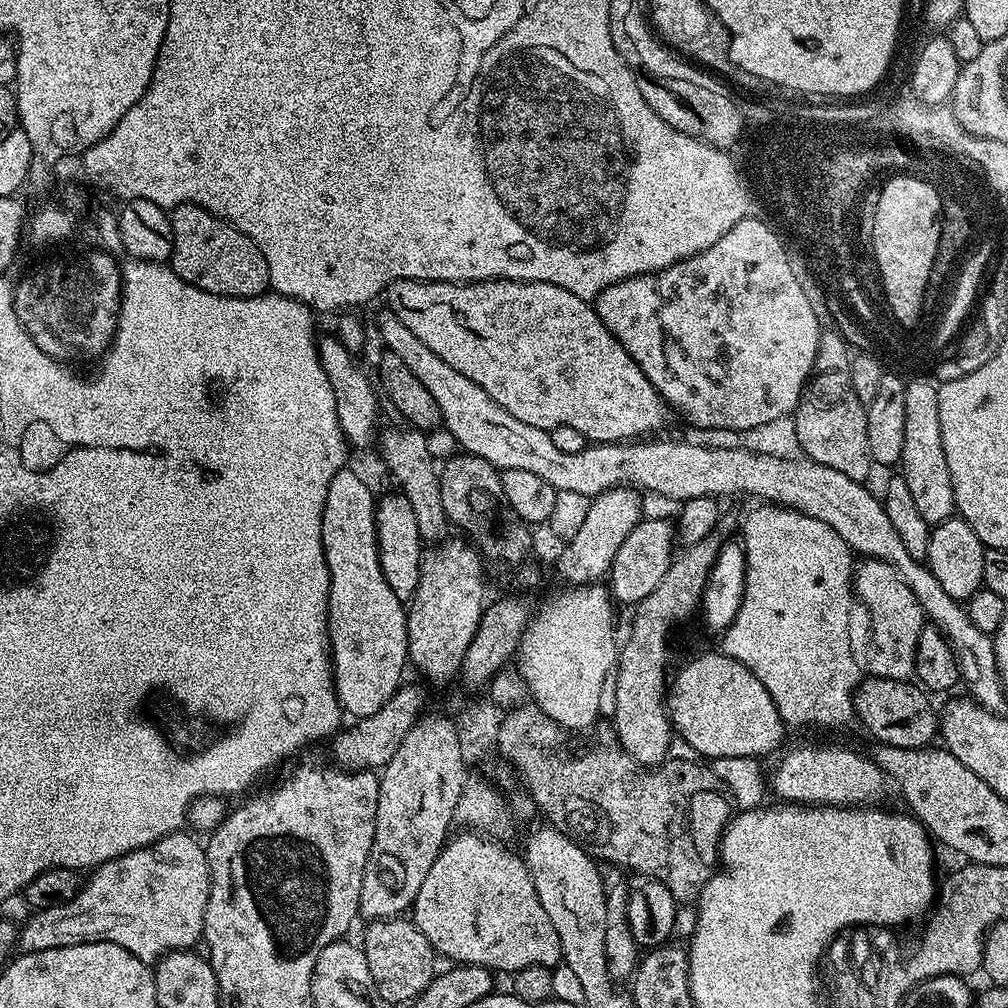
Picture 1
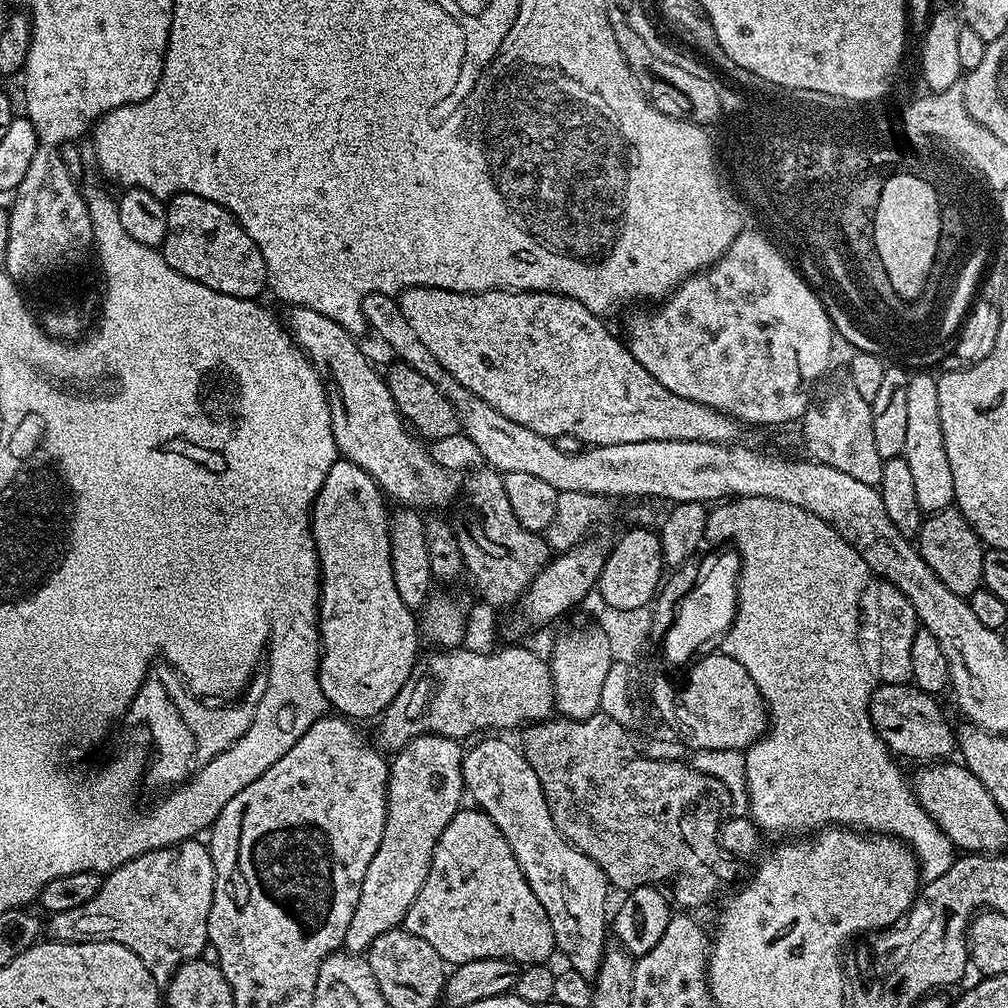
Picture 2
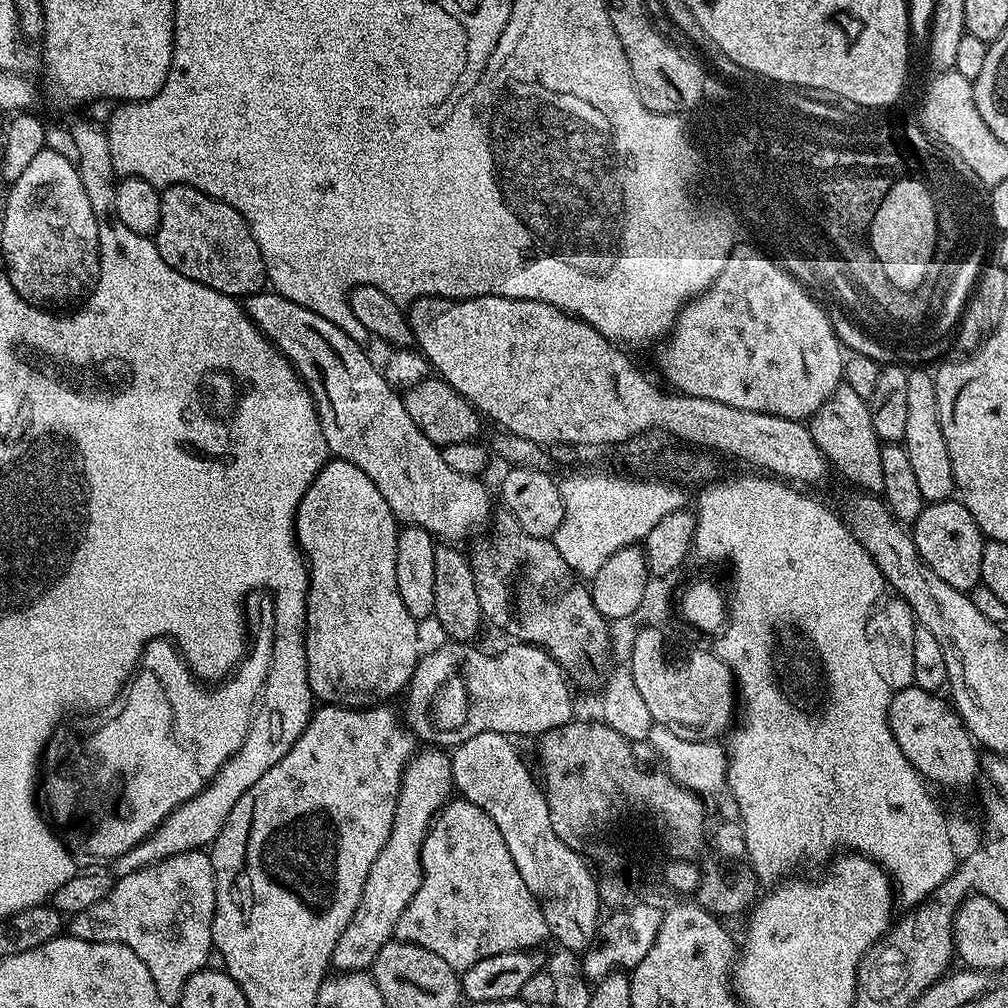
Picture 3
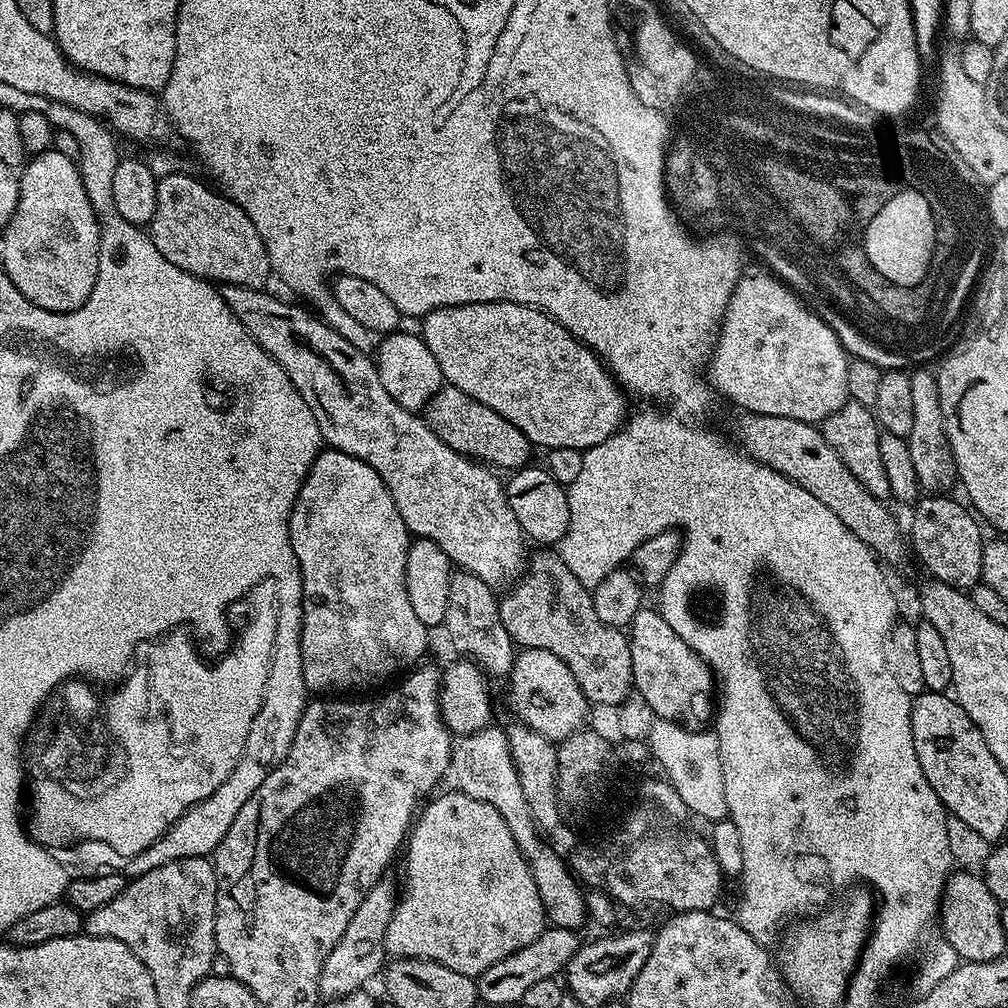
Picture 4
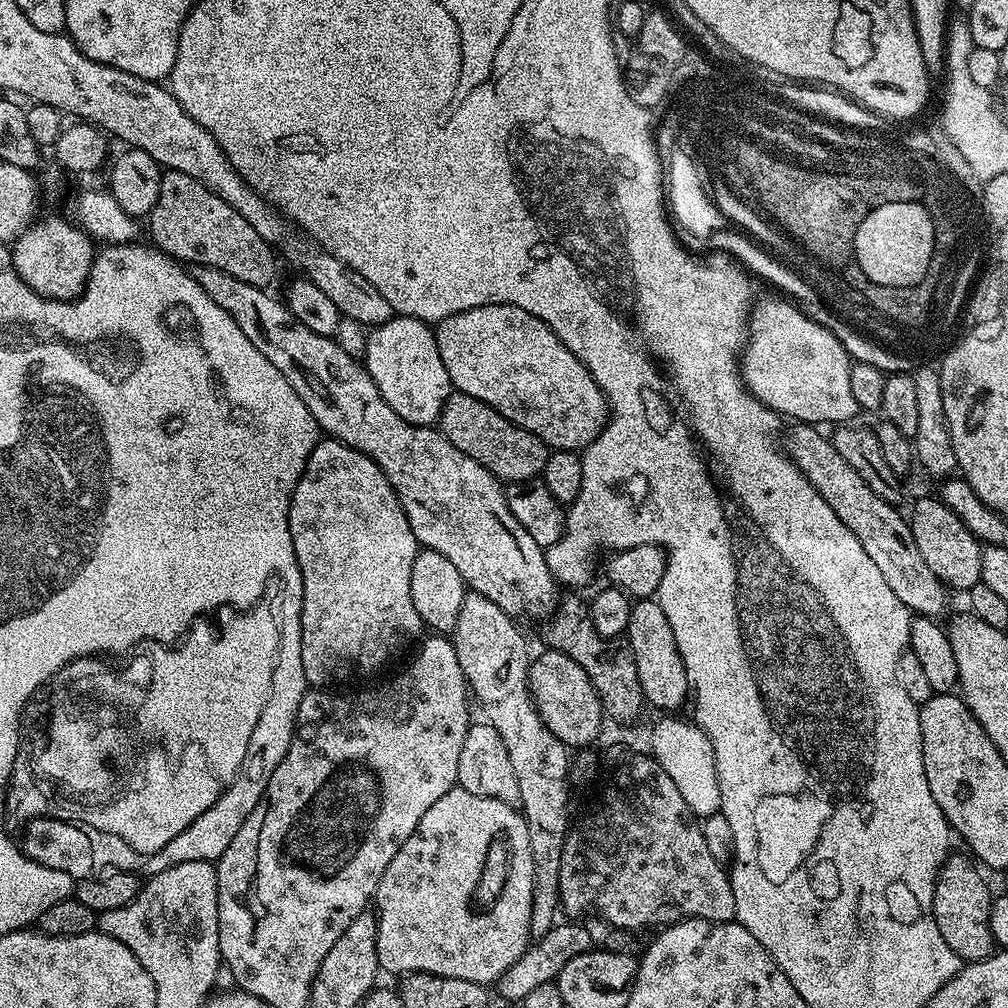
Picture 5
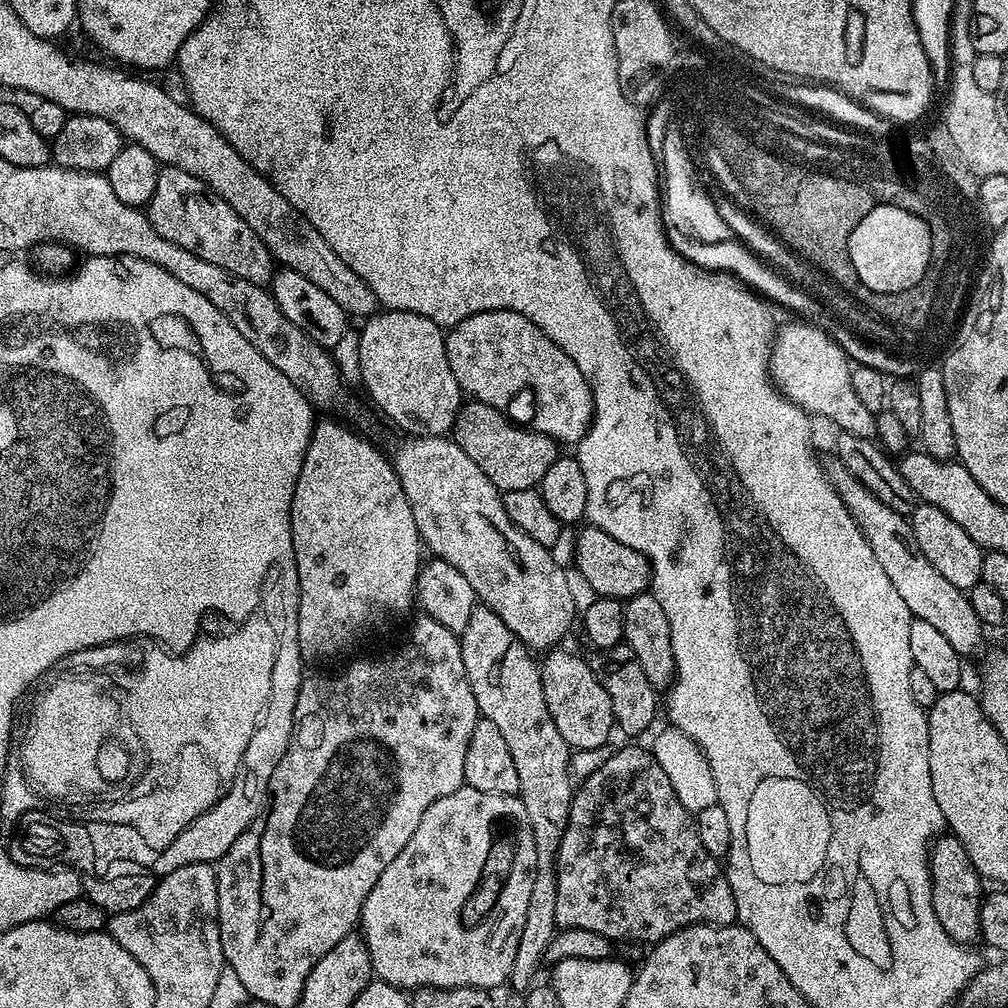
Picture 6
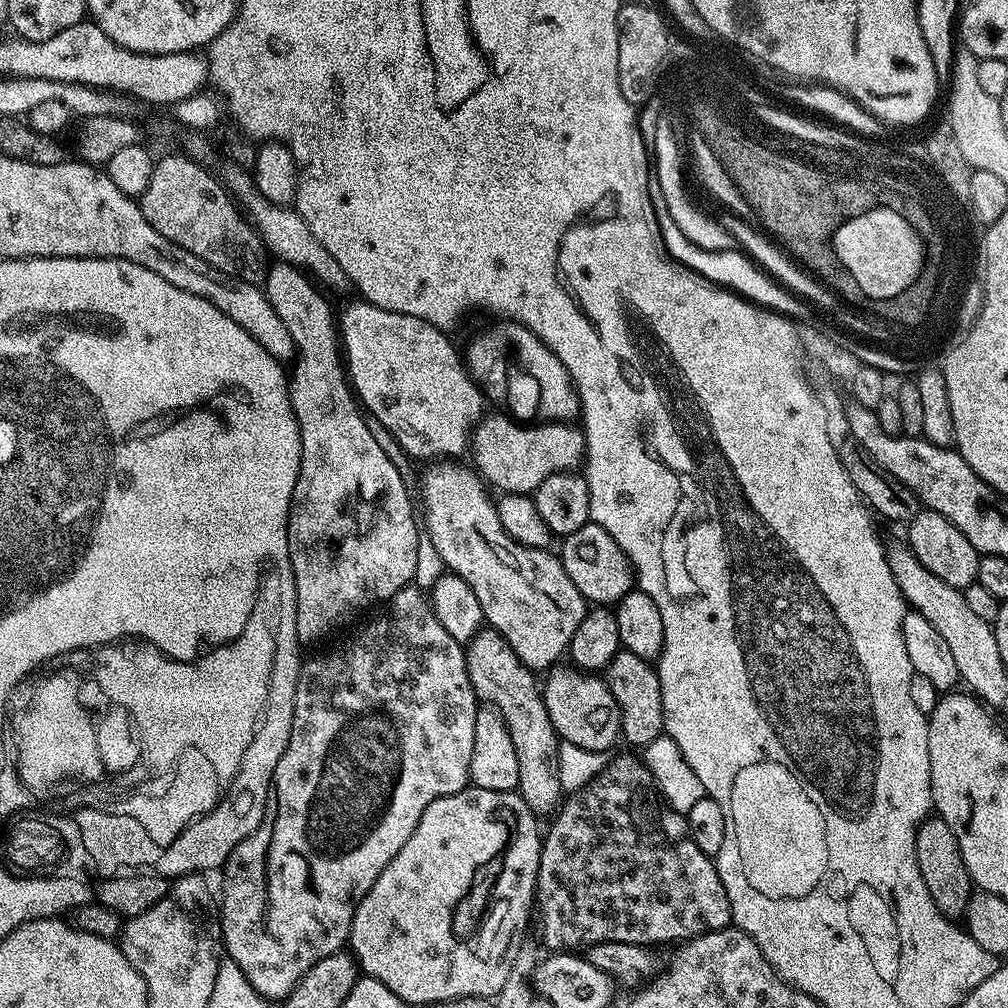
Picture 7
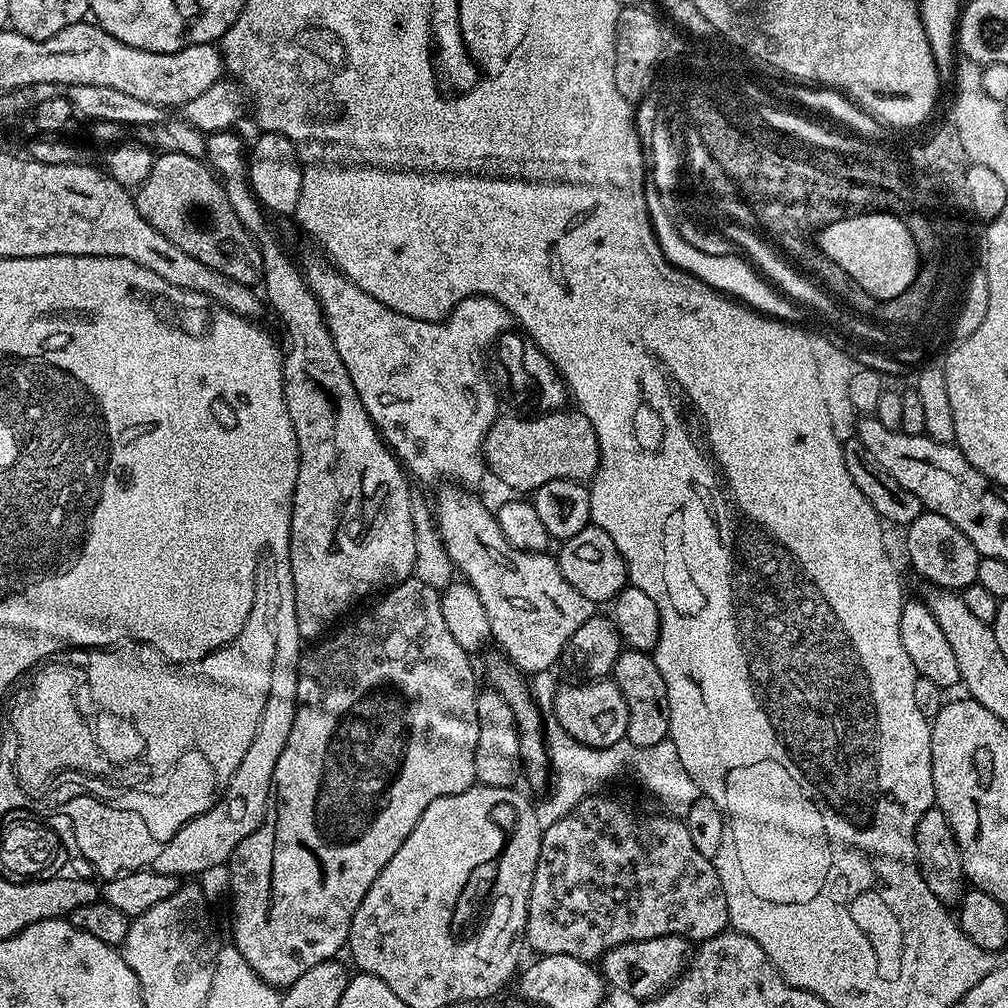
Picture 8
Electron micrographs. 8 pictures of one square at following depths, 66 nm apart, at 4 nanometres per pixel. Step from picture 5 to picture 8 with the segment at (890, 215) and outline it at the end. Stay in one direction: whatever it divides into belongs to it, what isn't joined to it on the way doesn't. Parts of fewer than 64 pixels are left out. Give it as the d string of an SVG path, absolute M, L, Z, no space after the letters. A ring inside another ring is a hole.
M864 217L844 221L828 229L824 248L864 286L880 296L892 296L909 284L914 275L915 256L904 228L888 217Z

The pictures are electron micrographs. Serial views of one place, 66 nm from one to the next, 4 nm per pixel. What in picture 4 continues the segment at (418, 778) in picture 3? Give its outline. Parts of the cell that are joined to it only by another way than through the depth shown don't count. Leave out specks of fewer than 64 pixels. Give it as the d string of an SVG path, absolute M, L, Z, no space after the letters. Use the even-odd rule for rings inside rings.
M391 879L379 880L362 898L362 906L354 910L354 918L342 930L342 938L338 938L338 946L330 950L326 962L322 966L320 975L320 994L325 1001L331 1002L341 1000L361 991L372 979L381 975L386 964L386 953L384 951L384 939L386 938L386 926L390 926L390 918L396 909L398 899L398 888L390 882Z

